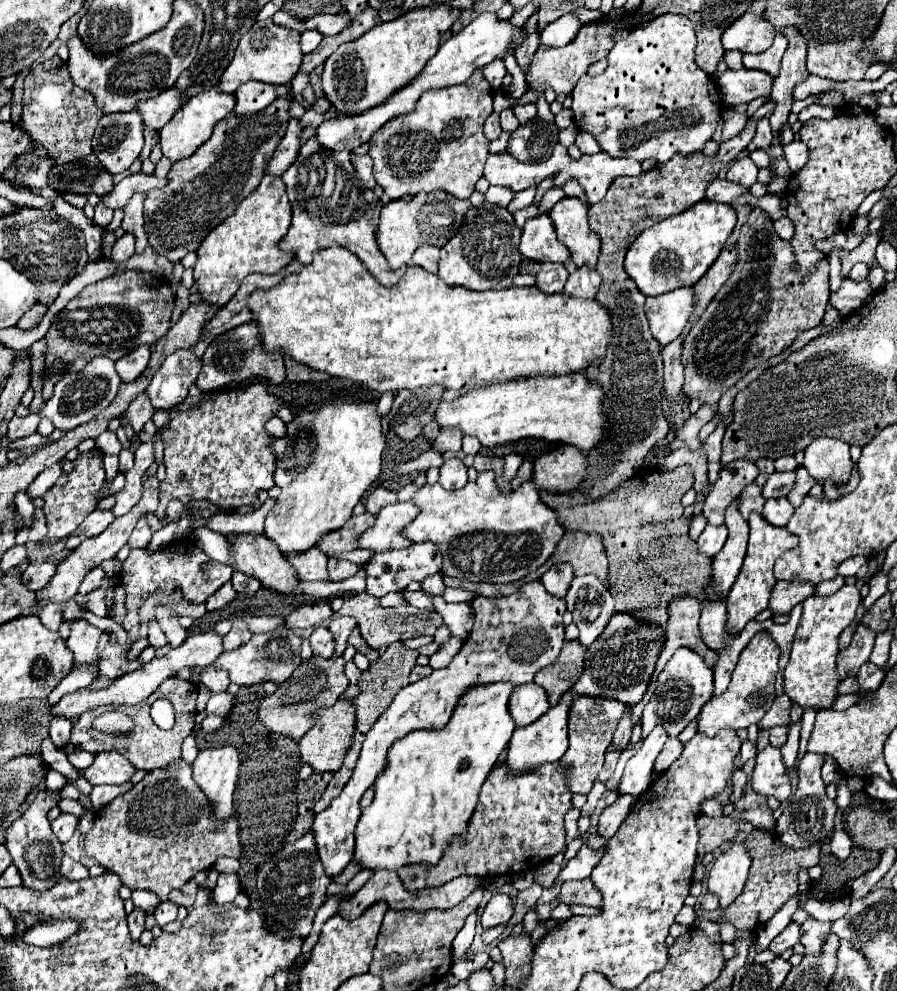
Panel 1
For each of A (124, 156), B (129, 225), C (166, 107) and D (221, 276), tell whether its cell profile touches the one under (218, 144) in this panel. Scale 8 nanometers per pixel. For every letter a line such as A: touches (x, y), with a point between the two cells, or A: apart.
A: apart
B: touches (144, 220)
C: apart
D: touches (229, 215)

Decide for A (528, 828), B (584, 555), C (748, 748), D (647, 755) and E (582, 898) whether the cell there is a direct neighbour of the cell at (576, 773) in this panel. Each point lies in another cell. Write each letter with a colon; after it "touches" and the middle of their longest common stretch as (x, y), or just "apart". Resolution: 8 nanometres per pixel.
A: touches (565, 774)
B: apart
C: apart
D: apart
E: apart

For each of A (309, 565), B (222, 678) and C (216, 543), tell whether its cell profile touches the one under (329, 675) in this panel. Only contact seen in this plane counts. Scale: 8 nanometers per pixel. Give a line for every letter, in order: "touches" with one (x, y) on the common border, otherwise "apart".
A: apart
B: apart
C: apart

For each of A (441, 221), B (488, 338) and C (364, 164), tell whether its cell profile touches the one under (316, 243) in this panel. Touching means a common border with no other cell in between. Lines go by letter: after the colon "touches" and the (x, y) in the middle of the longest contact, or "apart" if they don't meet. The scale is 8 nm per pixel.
A: touches (379, 246)
B: touches (361, 263)
C: touches (357, 174)

